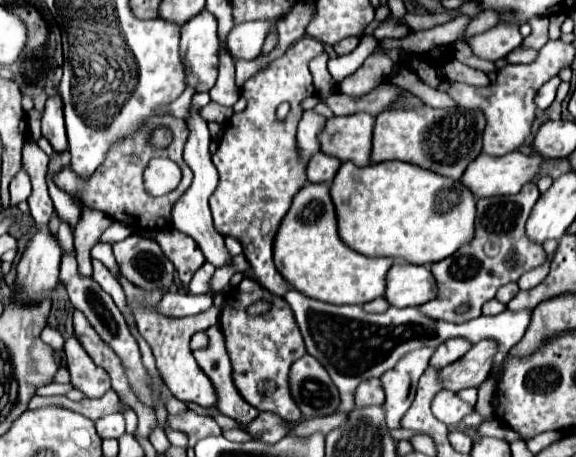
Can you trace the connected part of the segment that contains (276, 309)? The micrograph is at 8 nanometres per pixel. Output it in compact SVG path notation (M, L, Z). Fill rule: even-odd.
M242 279L238 287L230 289L226 295L226 307L220 311L220 327L226 339L226 351L232 361L232 381L238 389L238 393L258 411L272 411L278 413L282 419L296 423L300 421L300 409L294 405L294 399L290 395L290 385L288 385L288 373L290 365L306 353L306 347L302 345L302 335L298 333L298 325L294 325L294 315L290 313L290 305L278 295L272 295L264 287L256 285L252 279ZM256 301L270 301L270 311L266 315L248 315L248 307Z

